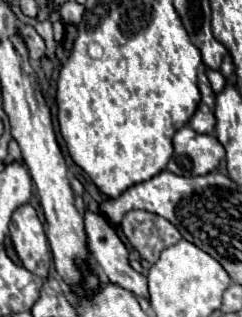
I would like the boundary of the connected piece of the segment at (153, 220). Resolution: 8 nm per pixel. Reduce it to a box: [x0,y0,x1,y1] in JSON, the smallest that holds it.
[121,210,181,264]

